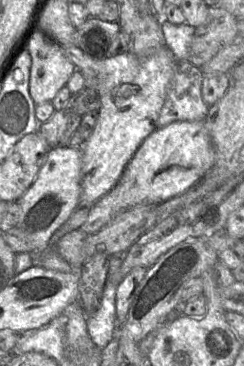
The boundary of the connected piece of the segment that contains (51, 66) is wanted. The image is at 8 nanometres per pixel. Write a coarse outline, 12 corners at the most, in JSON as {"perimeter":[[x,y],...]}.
{"perimeter":[[42,31],[29,40],[29,93],[51,102],[75,72],[60,44]]}

